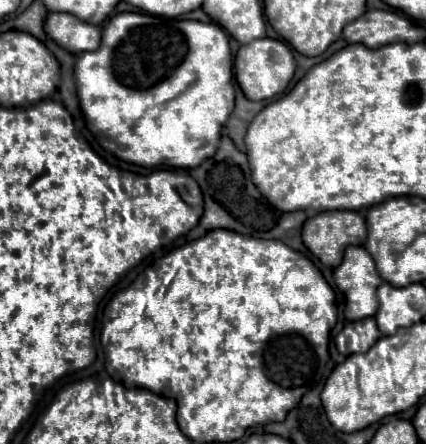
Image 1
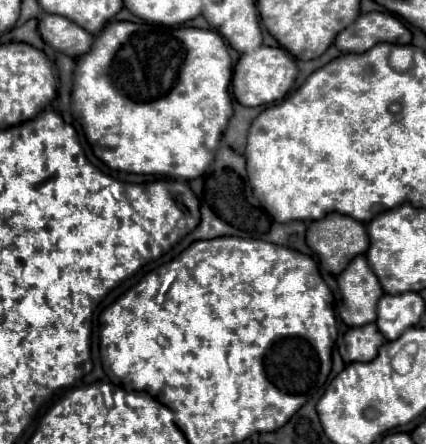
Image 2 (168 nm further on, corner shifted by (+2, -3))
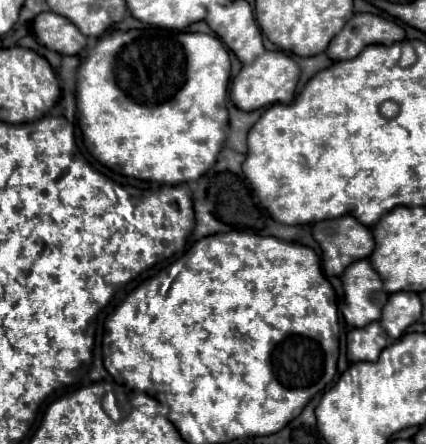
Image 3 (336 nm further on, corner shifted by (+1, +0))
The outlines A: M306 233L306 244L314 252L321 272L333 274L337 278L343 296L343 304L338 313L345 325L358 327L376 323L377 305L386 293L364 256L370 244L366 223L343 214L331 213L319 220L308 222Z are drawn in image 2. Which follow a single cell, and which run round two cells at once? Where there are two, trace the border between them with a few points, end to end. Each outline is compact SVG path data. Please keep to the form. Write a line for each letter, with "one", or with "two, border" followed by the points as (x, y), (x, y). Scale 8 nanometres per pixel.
A: two, border (363, 255), (357, 255), (335, 276)

